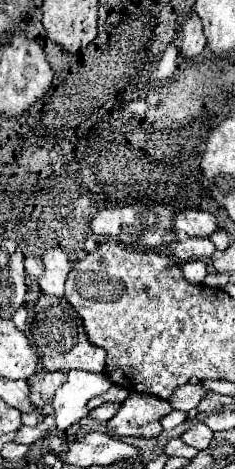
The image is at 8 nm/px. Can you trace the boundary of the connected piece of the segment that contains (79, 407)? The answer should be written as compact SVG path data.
M75 369L67 373L67 383L57 389L51 399L55 407L57 431L65 431L69 425L77 423L87 413L87 401L95 395L103 395L113 387L111 377L107 373L87 373L83 369Z

